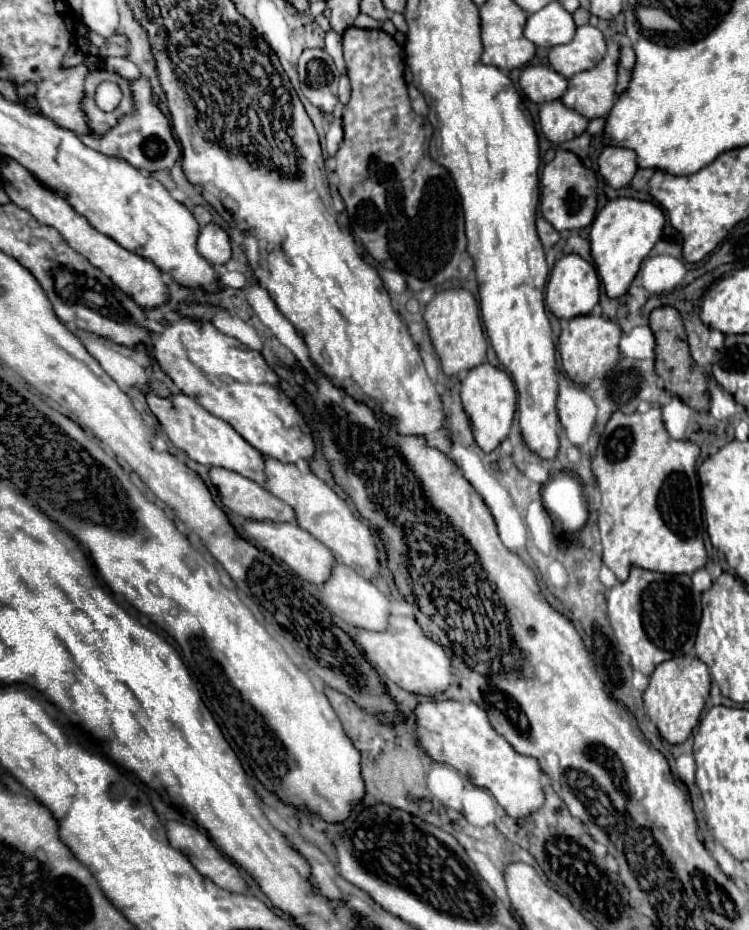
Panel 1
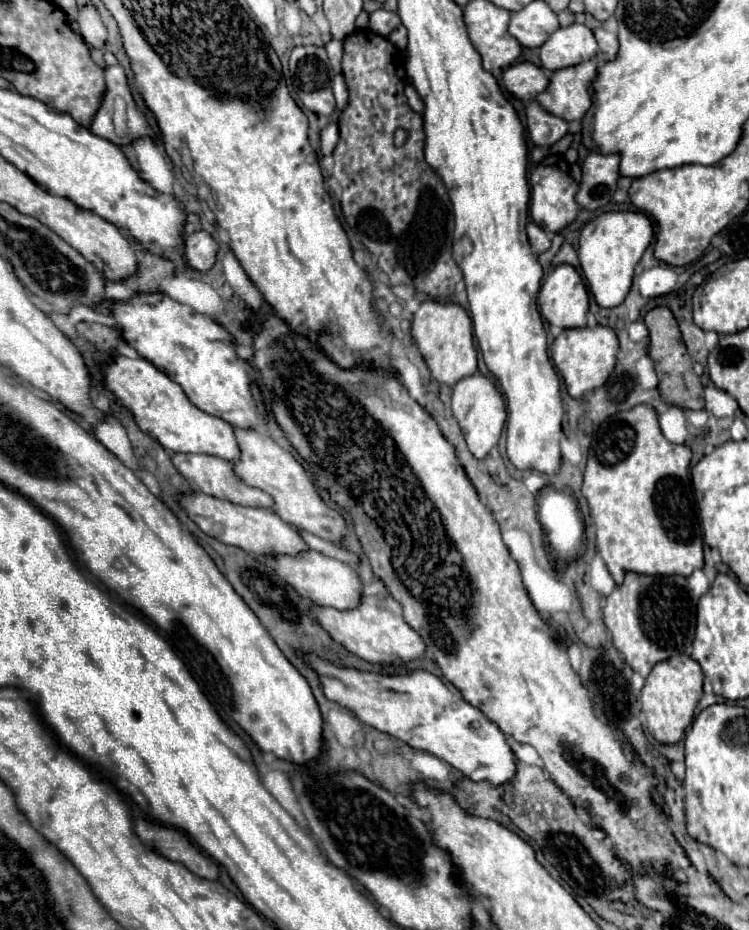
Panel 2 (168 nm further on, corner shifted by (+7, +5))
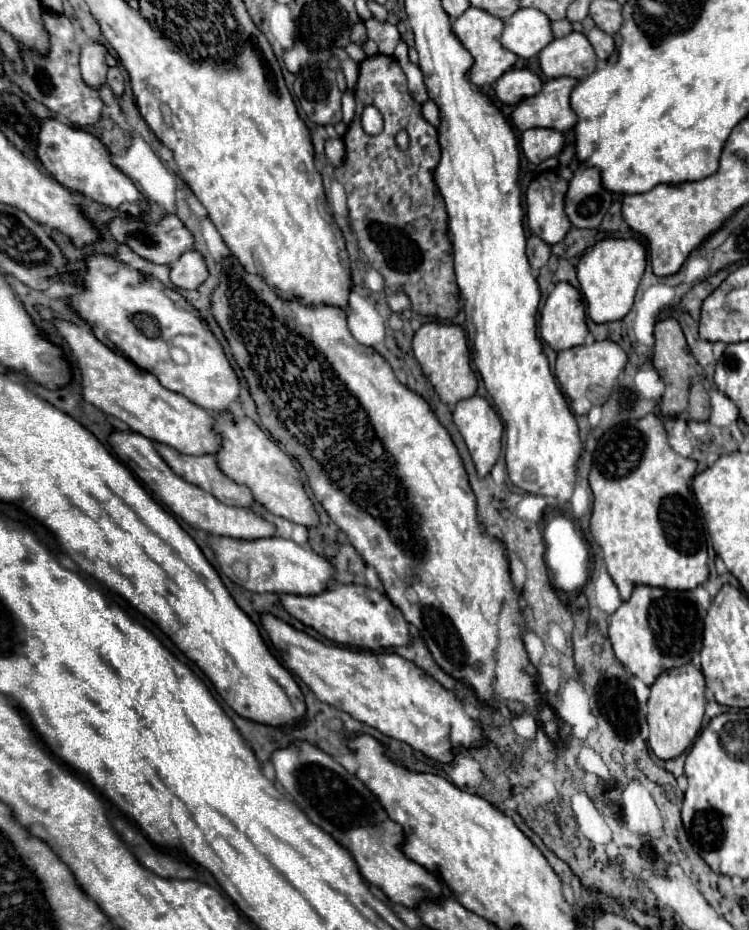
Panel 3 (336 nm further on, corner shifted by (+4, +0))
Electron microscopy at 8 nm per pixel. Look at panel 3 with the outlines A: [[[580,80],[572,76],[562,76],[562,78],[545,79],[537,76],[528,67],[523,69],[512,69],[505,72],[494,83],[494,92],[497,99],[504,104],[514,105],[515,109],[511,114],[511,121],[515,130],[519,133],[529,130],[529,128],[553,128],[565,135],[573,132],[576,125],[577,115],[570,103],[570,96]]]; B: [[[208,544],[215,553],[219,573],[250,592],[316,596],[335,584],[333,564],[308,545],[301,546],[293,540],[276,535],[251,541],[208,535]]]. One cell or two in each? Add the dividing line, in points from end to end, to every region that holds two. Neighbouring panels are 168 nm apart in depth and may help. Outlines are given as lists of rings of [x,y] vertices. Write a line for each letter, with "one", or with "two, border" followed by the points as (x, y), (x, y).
A: two, border (544, 81), (538, 92), (531, 97), (523, 99), (515, 106)
B: one

